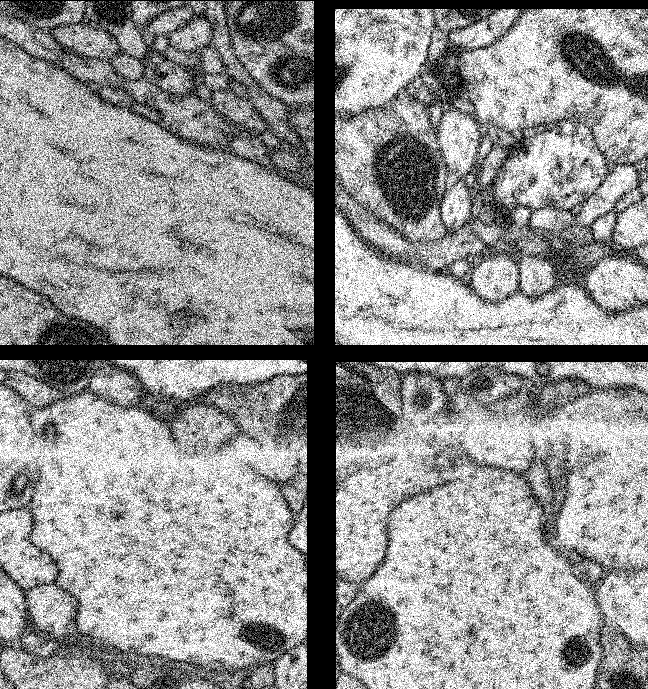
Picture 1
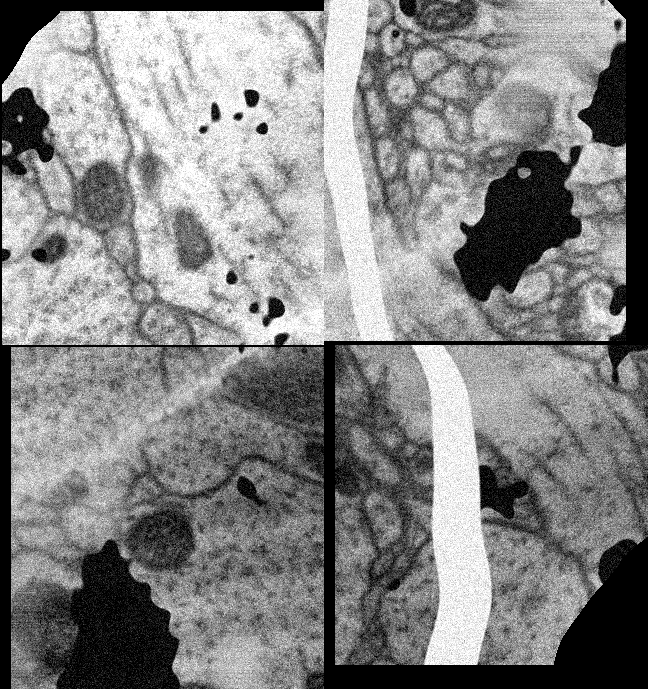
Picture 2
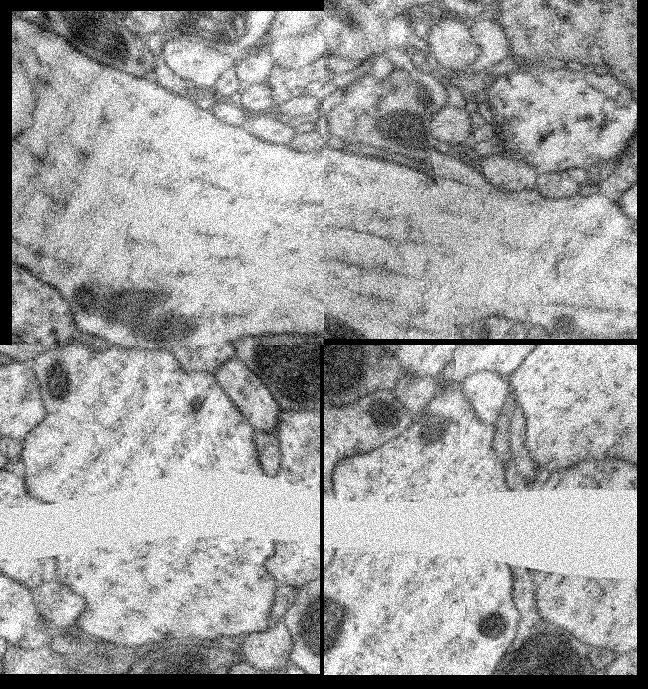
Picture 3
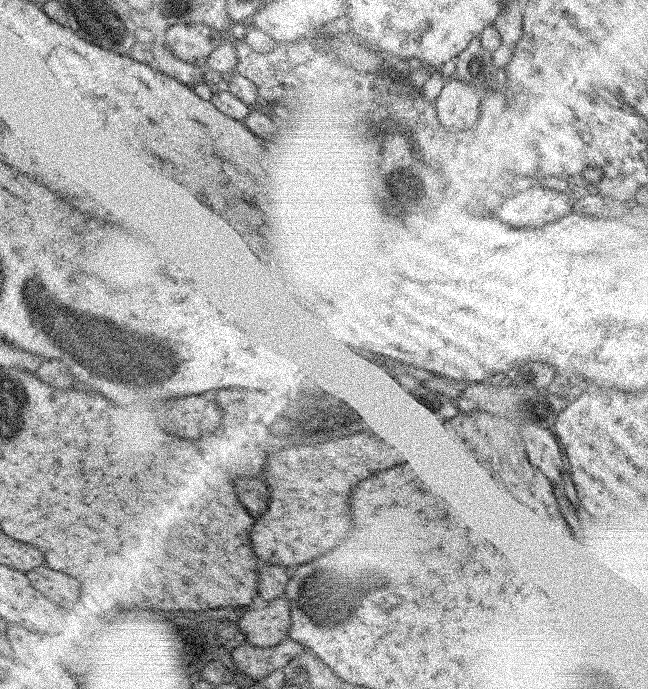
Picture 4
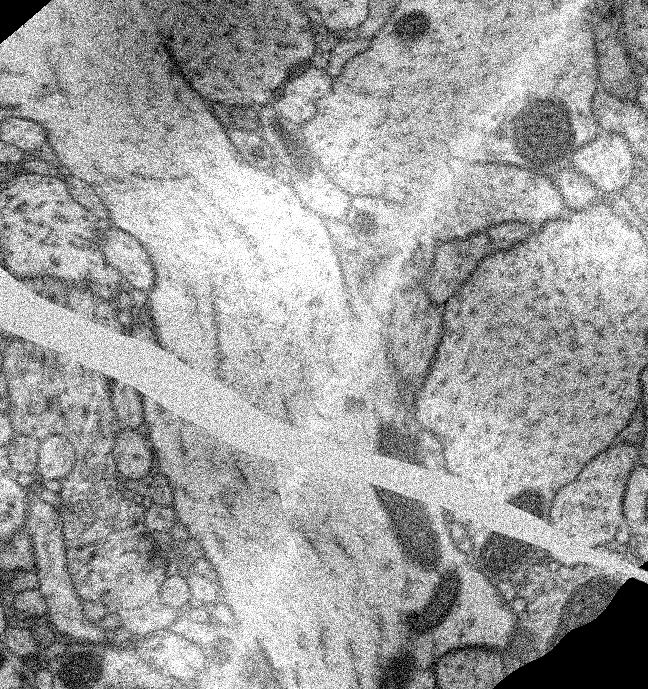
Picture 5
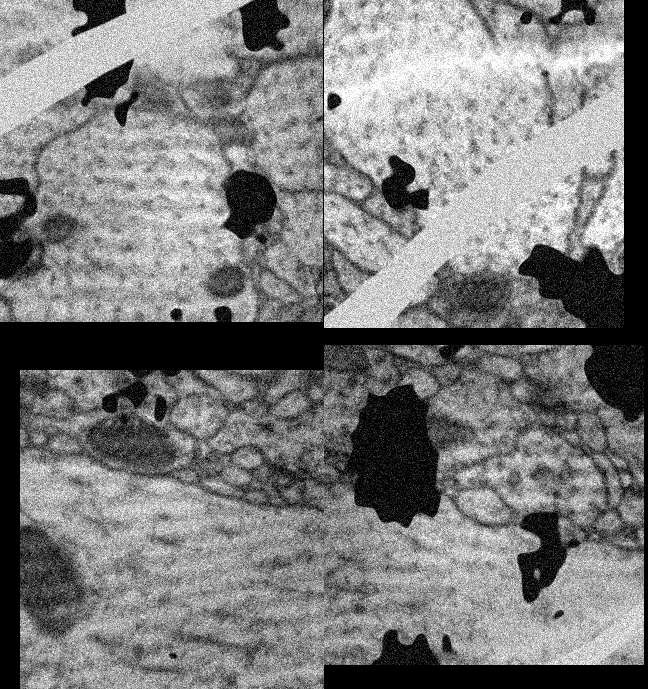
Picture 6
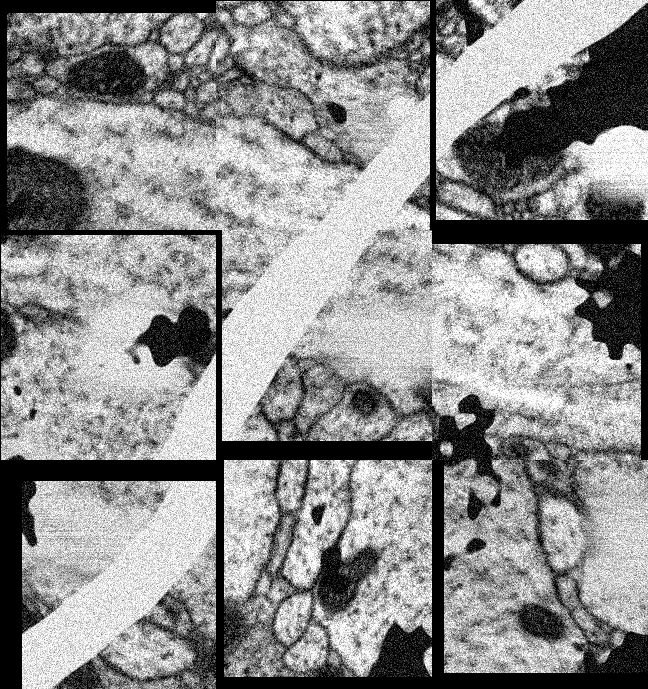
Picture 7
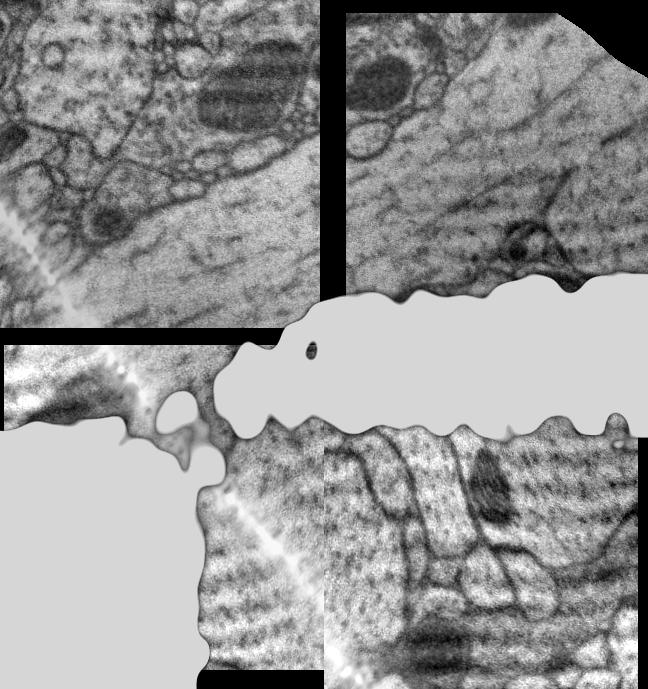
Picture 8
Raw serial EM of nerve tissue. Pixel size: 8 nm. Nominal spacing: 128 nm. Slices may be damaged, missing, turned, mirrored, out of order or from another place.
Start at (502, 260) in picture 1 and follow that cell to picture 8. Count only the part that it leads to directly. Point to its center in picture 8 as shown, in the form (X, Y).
(366, 140)

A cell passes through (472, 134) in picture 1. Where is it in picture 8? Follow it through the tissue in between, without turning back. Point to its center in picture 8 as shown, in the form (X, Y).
(193, 60)

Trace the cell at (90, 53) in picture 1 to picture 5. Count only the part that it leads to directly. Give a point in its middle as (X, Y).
(177, 657)

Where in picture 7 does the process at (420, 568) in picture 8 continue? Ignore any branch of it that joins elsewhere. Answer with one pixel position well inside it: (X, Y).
(283, 536)

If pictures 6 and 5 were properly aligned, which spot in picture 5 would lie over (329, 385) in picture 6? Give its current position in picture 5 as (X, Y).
(84, 547)

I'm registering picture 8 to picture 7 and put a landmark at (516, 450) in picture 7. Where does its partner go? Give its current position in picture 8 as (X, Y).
(508, 255)

